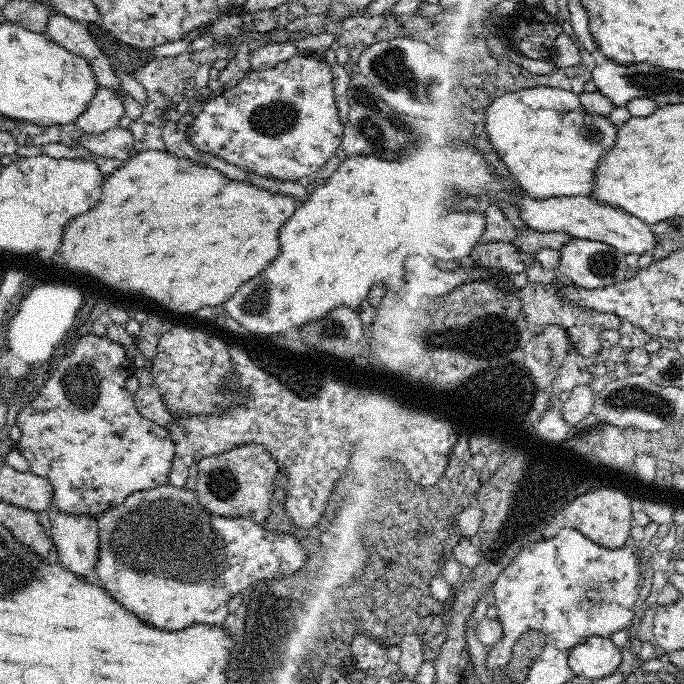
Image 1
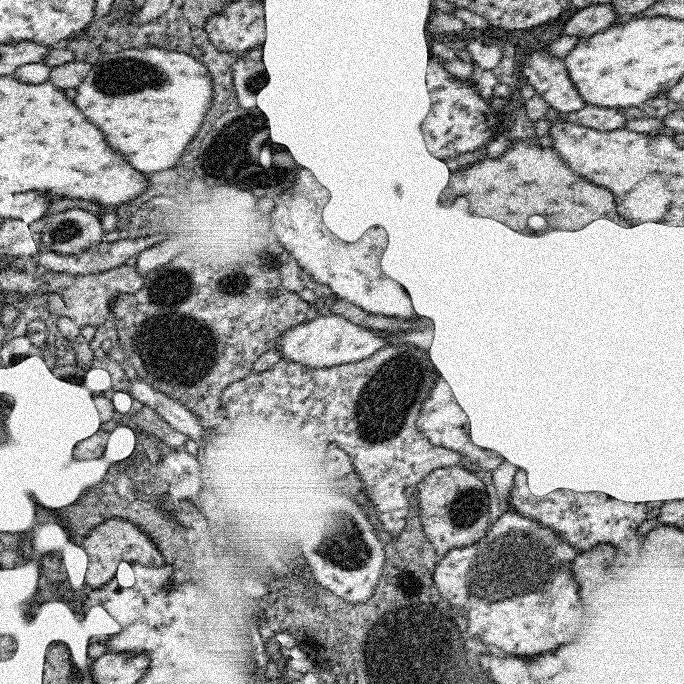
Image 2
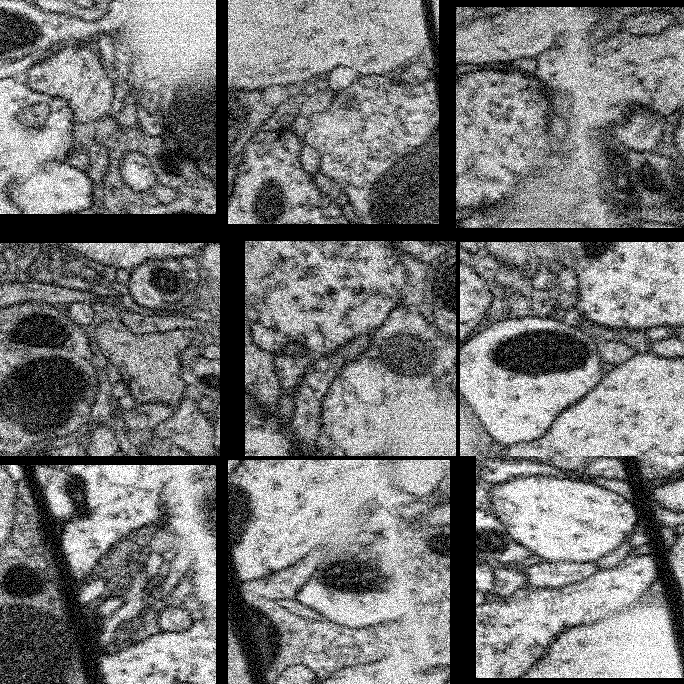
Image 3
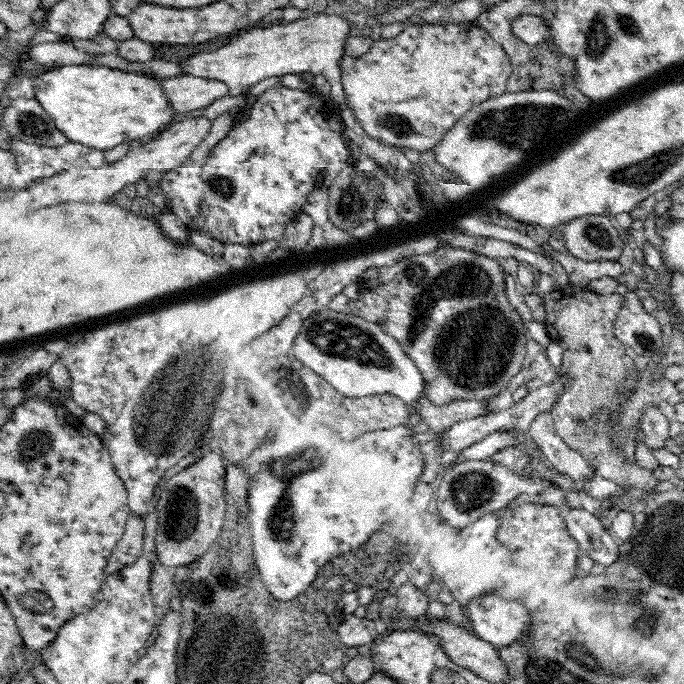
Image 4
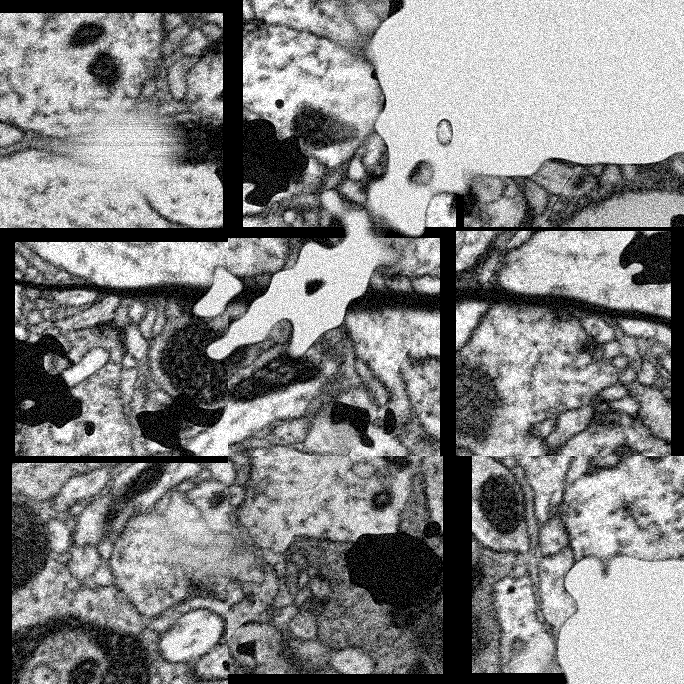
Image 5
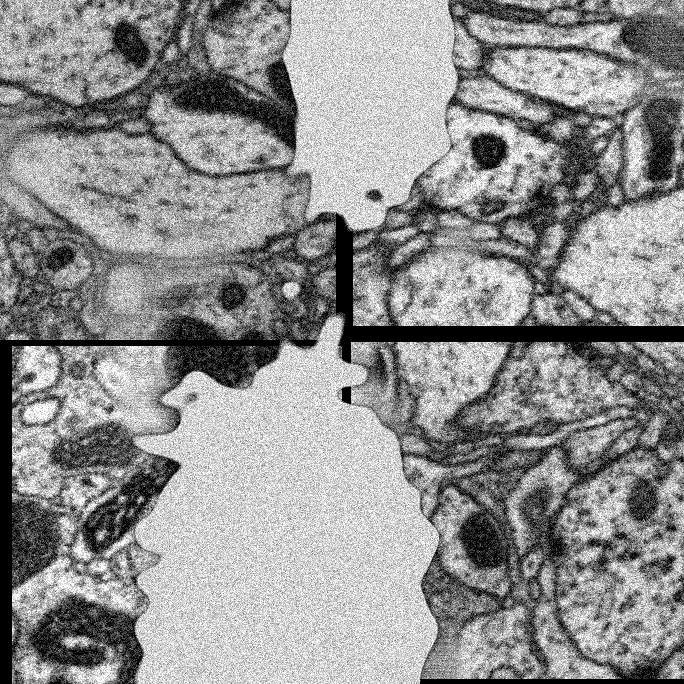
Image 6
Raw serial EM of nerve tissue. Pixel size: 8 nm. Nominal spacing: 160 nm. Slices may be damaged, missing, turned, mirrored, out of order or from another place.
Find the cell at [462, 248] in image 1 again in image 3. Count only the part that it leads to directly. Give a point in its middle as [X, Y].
[417, 477]

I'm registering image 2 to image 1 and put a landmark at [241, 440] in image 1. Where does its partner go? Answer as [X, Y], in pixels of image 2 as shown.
[445, 462]

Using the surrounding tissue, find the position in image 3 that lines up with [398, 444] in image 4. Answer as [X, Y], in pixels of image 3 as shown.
[375, 668]

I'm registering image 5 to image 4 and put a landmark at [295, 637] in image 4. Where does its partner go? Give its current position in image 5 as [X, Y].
[360, 617]

